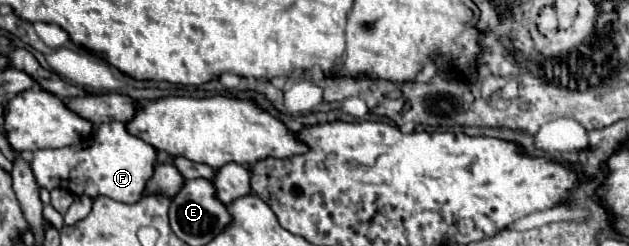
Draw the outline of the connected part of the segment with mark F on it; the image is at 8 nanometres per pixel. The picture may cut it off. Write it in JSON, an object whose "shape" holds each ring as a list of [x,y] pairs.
{"shape":[[[111,121],[111,123],[101,123],[97,125],[97,137],[93,137],[83,143],[83,145],[73,145],[73,147],[61,147],[61,149],[37,149],[33,151],[33,175],[39,187],[53,191],[57,187],[73,193],[73,195],[87,195],[91,199],[97,199],[101,195],[111,197],[121,203],[139,203],[145,197],[145,187],[149,179],[153,177],[157,167],[157,151],[149,143],[143,143],[139,137],[131,135],[121,121]]]}

